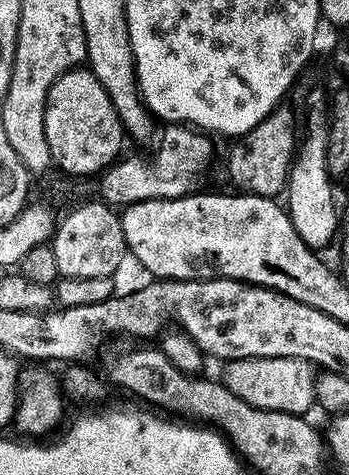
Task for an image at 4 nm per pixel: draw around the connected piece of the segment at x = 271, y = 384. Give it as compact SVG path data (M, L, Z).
M247 358L226 362L221 381L235 396L263 410L305 415L315 403L314 364L301 358Z

